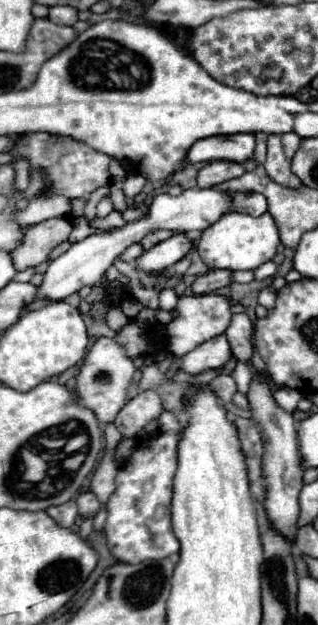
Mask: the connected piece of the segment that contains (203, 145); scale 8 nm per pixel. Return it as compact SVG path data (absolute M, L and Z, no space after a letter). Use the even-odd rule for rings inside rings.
M235 134L235 136L211 136L207 140L199 140L199 144L191 146L187 154L187 162L211 162L211 160L229 160L229 162L245 162L253 158L255 134Z

